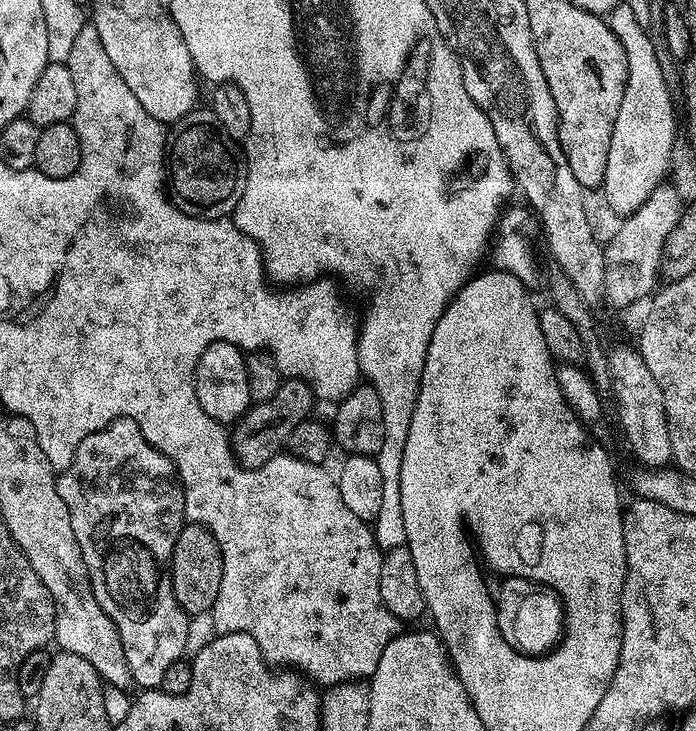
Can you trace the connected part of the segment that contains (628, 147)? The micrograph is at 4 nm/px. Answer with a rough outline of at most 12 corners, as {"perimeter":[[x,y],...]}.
{"perimeter":[[628,2],[606,19],[626,90],[604,200],[638,210],[672,160],[678,112],[662,56]]}

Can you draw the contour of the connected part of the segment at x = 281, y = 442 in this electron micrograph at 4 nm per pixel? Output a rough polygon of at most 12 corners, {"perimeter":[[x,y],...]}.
{"perimeter":[[285,379],[230,432],[246,468],[281,455],[294,426],[313,415],[305,380]]}

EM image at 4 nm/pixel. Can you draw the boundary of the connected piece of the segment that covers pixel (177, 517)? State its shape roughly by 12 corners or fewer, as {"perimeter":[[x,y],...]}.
{"perimeter":[[138,424],[84,440],[56,489],[132,684],[190,617],[170,571],[172,463]]}

